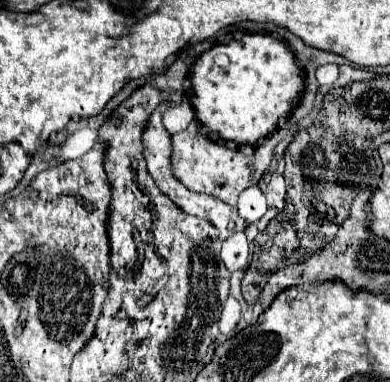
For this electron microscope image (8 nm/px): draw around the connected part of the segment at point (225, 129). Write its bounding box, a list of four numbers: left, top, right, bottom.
[190,33,304,145]

